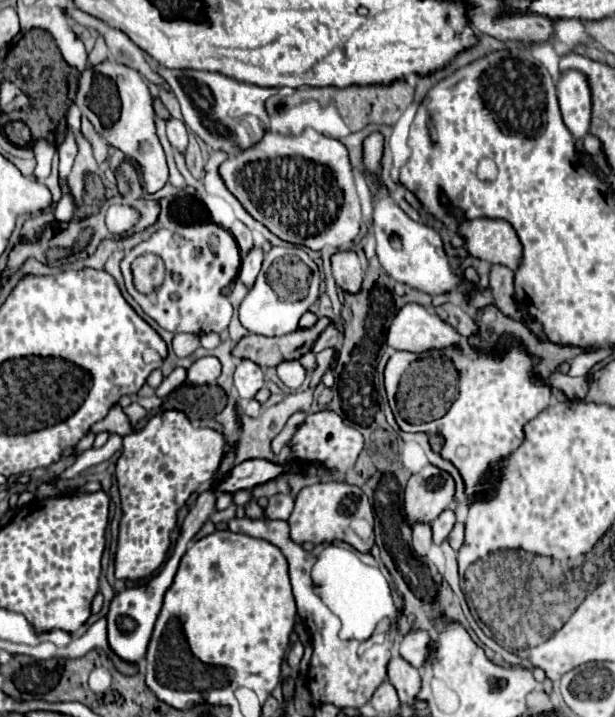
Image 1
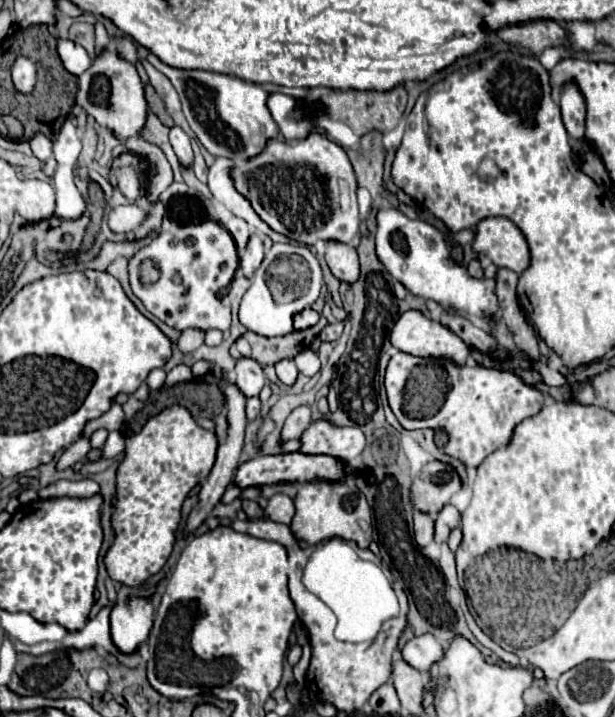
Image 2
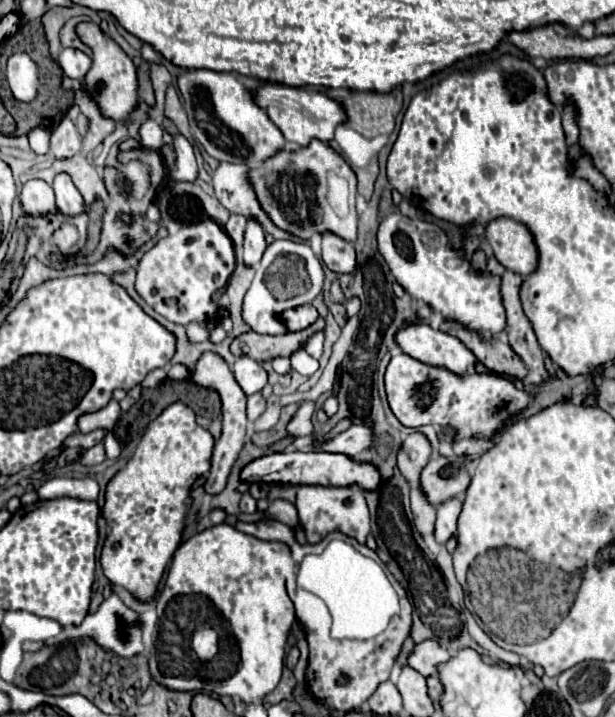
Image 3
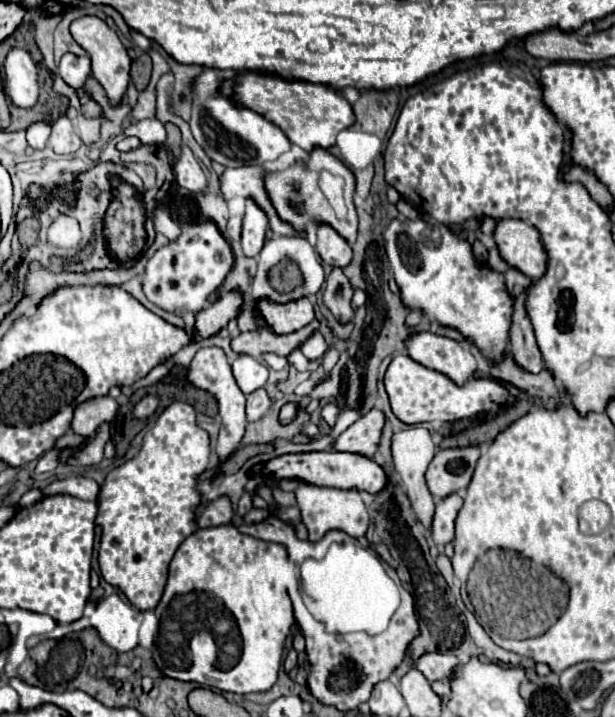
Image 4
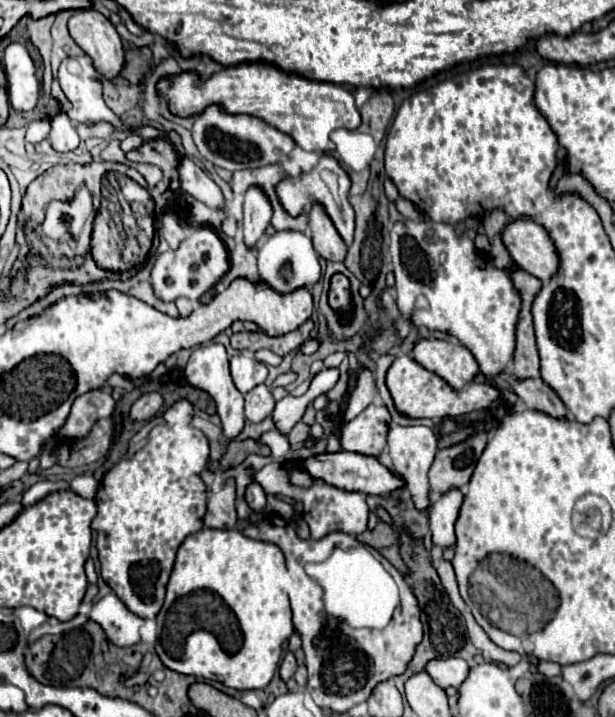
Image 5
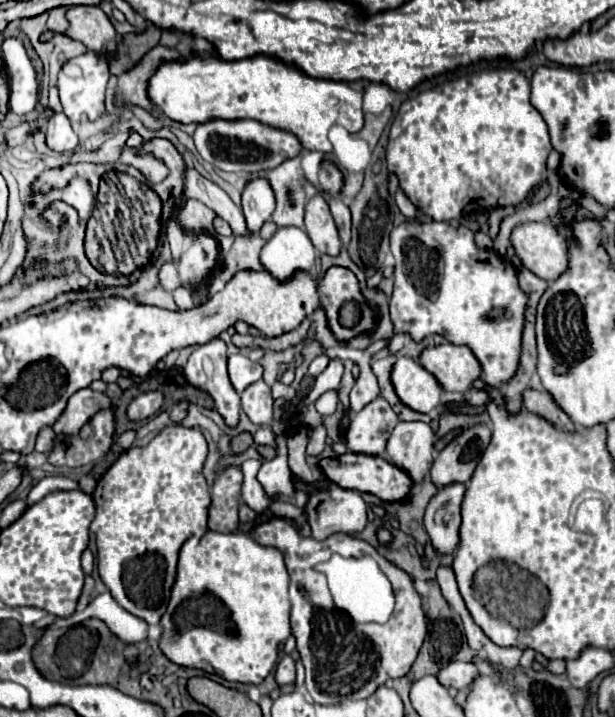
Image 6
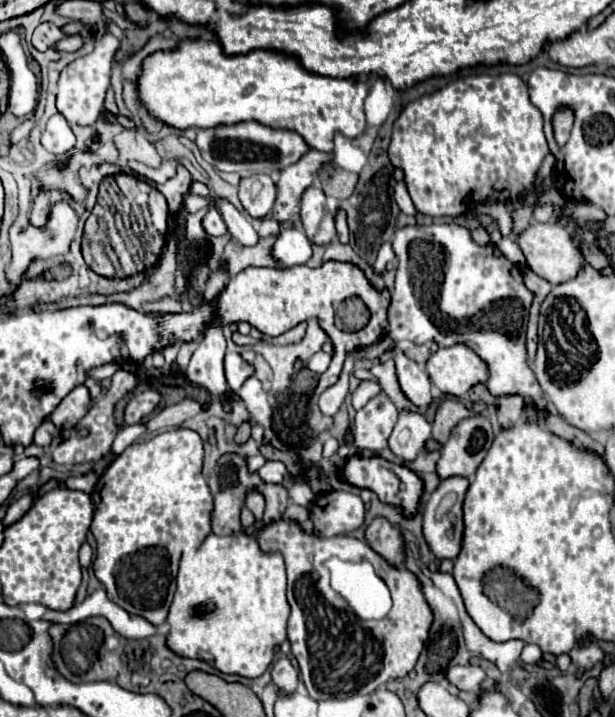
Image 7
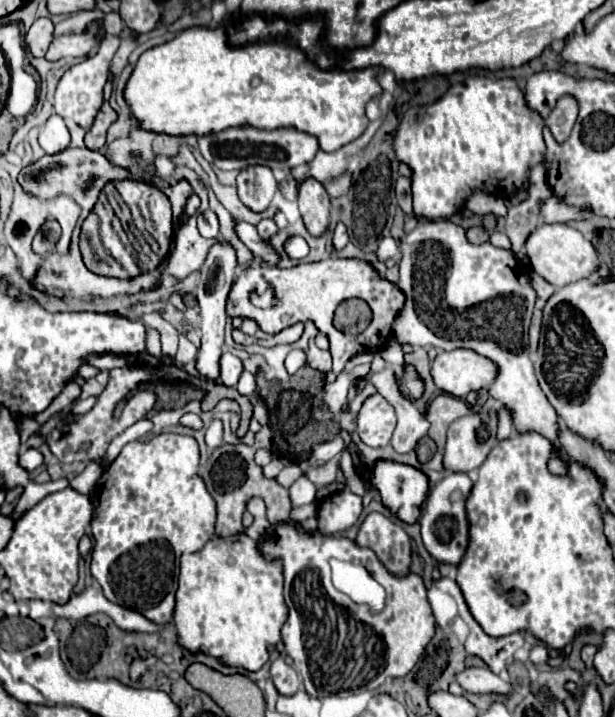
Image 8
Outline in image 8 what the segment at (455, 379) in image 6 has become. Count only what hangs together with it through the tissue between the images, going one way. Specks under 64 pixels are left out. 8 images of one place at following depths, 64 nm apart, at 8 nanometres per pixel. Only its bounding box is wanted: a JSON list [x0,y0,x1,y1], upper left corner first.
[430,348,496,398]

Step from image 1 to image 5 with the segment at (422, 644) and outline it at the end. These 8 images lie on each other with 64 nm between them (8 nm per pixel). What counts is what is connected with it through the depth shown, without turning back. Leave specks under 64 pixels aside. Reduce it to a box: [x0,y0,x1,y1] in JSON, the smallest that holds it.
[424,658,468,688]

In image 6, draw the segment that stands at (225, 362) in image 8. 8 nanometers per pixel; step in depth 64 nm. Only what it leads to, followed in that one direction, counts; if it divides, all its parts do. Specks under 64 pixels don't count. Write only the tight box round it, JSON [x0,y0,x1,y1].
[228,354,264,392]

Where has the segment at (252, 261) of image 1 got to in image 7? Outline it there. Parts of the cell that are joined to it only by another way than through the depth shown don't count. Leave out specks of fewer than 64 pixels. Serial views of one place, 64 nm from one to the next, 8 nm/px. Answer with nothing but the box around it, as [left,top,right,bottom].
[240,174,276,220]

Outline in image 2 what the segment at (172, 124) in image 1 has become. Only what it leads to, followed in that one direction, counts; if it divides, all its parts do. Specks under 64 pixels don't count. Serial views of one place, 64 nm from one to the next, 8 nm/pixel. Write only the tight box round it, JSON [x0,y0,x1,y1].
[170,126,192,166]

